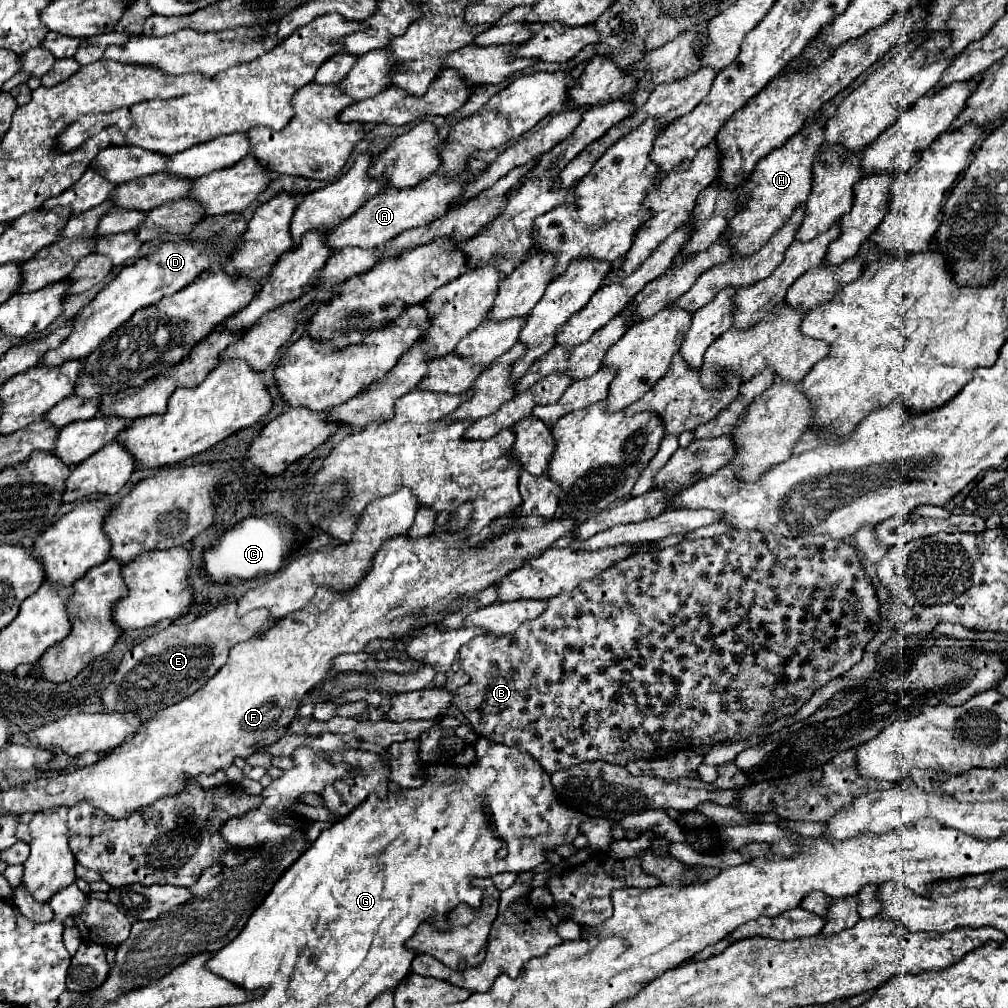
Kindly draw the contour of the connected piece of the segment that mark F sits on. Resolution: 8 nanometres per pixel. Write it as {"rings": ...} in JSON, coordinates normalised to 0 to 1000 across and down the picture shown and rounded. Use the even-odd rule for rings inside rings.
{"rings":[[[461,498],[461,500],[457,500],[449,510],[447,510],[447,514],[445,514],[445,518],[441,518],[436,526],[432,526],[432,528],[428,528],[428,530],[424,530],[424,532],[414,532],[414,534],[410,534],[410,532],[406,532],[406,530],[394,530],[394,532],[390,532],[388,536],[382,536],[380,540],[378,540],[378,544],[372,548],[372,554],[370,554],[370,560],[368,560],[368,563],[364,565],[364,569],[360,571],[360,575],[352,581],[352,583],[348,583],[348,585],[344,585],[344,587],[332,587],[332,585],[328,585],[328,583],[320,583],[320,581],[316,581],[314,583],[314,589],[313,591],[318,591],[317,593],[310,595],[309,598],[305,603],[301,605],[296,605],[295,607],[291,607],[285,610],[281,615],[277,615],[277,617],[273,617],[257,635],[247,635],[245,639],[235,639],[233,643],[229,643],[229,647],[227,647],[227,655],[225,655],[225,659],[197,685],[197,687],[193,687],[193,688],[189,688],[189,690],[186,690],[186,694],[180,694],[178,698],[172,698],[170,702],[164,702],[160,708],[156,708],[156,710],[152,710],[152,712],[148,712],[148,714],[144,714],[142,718],[140,718],[140,722],[136,724],[136,728],[132,730],[132,734],[128,734],[128,736],[124,736],[122,740],[118,740],[112,748],[108,748],[106,752],[102,752],[102,754],[98,754],[98,756],[94,756],[94,758],[90,758],[90,760],[86,760],[86,762],[78,762],[78,764],[74,764],[74,766],[70,766],[70,768],[64,768],[64,770],[57,770],[57,772],[41,772],[41,774],[33,774],[33,776],[27,776],[27,778],[23,778],[23,780],[17,780],[17,782],[9,782],[9,784],[5,784],[3,788],[1,788],[1,792],[3,792],[3,804],[5,806],[9,806],[9,808],[25,808],[25,806],[41,806],[41,804],[51,804],[51,802],[59,802],[59,800],[74,800],[76,796],[80,796],[80,794],[84,794],[84,796],[88,796],[88,798],[92,798],[94,802],[100,802],[102,806],[106,806],[108,810],[112,810],[112,812],[126,812],[128,808],[132,808],[132,806],[136,806],[136,804],[140,804],[140,802],[146,802],[146,800],[150,800],[152,796],[156,796],[158,792],[162,792],[162,790],[170,790],[170,788],[176,788],[176,786],[180,786],[182,782],[184,782],[184,772],[186,770],[197,770],[197,768],[211,768],[211,766],[215,766],[215,764],[225,764],[229,758],[231,758],[231,754],[235,752],[235,750],[239,750],[239,752],[245,752],[247,748],[251,748],[251,742],[253,740],[263,740],[263,738],[271,738],[271,736],[275,736],[281,728],[283,728],[283,724],[285,724],[285,720],[289,718],[289,714],[293,712],[293,708],[295,708],[295,702],[297,702],[297,696],[299,696],[299,692],[305,688],[305,687],[309,687],[311,683],[314,683],[320,675],[322,675],[322,671],[324,671],[324,667],[328,665],[328,655],[332,653],[332,651],[336,651],[336,649],[344,649],[344,647],[360,647],[360,643],[362,643],[362,639],[364,637],[368,637],[368,635],[372,635],[372,633],[388,633],[388,635],[396,635],[396,633],[402,633],[402,631],[406,631],[406,627],[410,627],[410,625],[416,625],[416,623],[420,623],[424,617],[428,617],[428,615],[432,615],[451,593],[455,593],[457,589],[471,589],[471,587],[475,587],[475,585],[479,585],[479,583],[483,583],[483,581],[487,581],[489,577],[495,577],[499,571],[503,571],[503,567],[507,567],[507,565],[511,565],[511,563],[515,563],[515,562],[519,562],[521,558],[525,558],[527,554],[531,554],[531,552],[535,552],[537,548],[541,548],[551,536],[555,536],[557,532],[561,532],[561,530],[564,530],[564,528],[568,528],[570,524],[572,524],[572,518],[570,516],[566,516],[566,514],[559,514],[559,516],[553,516],[553,514],[549,514],[549,516],[543,516],[543,514],[539,514],[539,512],[513,512],[511,516],[511,524],[507,524],[505,528],[499,528],[497,532],[489,532],[487,536],[483,536],[481,540],[473,540],[473,542],[463,542],[463,522],[467,520],[467,514],[469,514],[469,498]],[[418,603],[424,603],[426,605],[426,613],[424,613],[424,617],[420,617],[420,613],[416,611],[416,605]]]}

